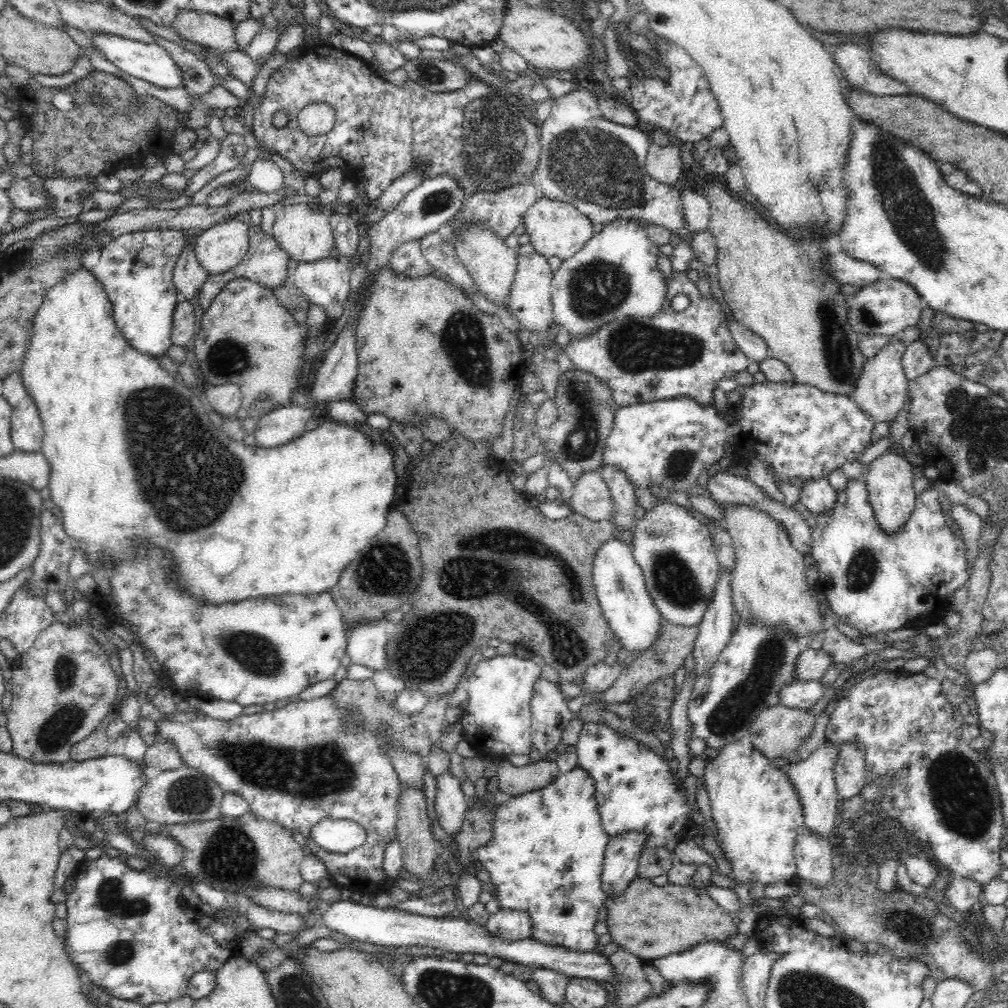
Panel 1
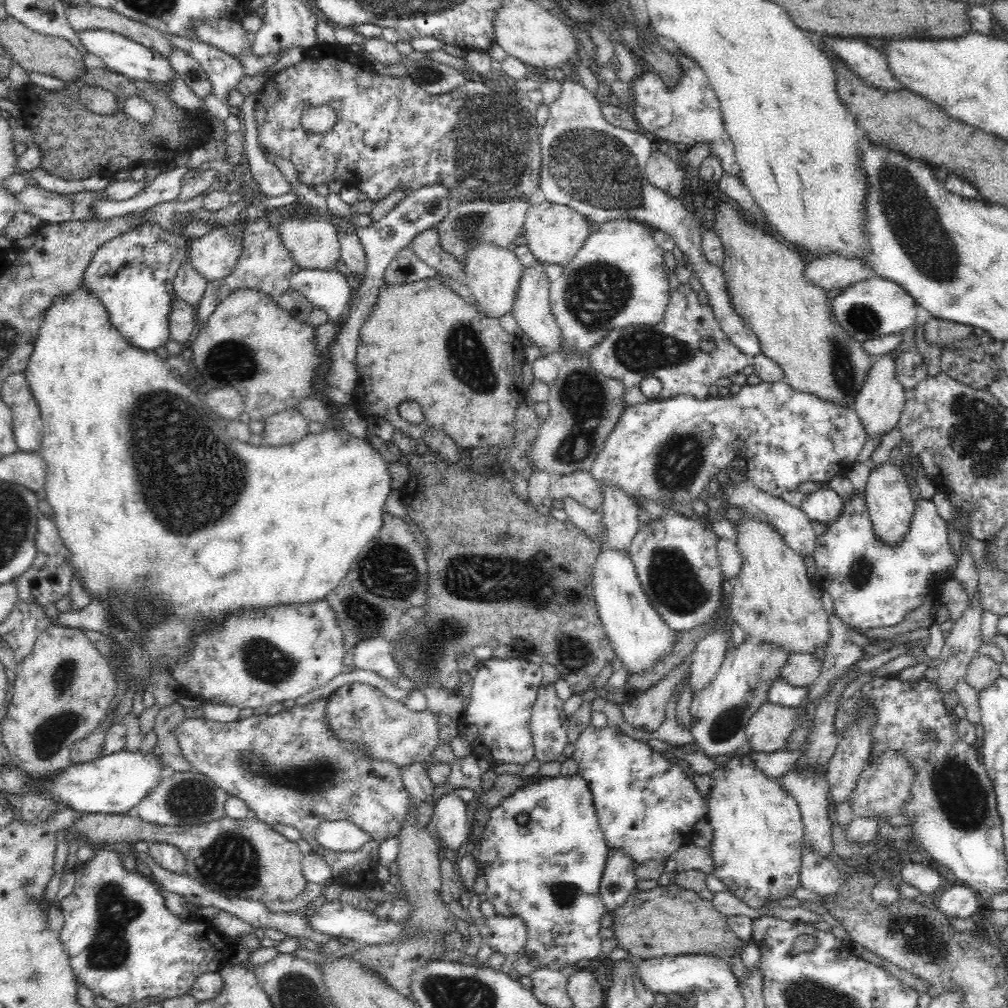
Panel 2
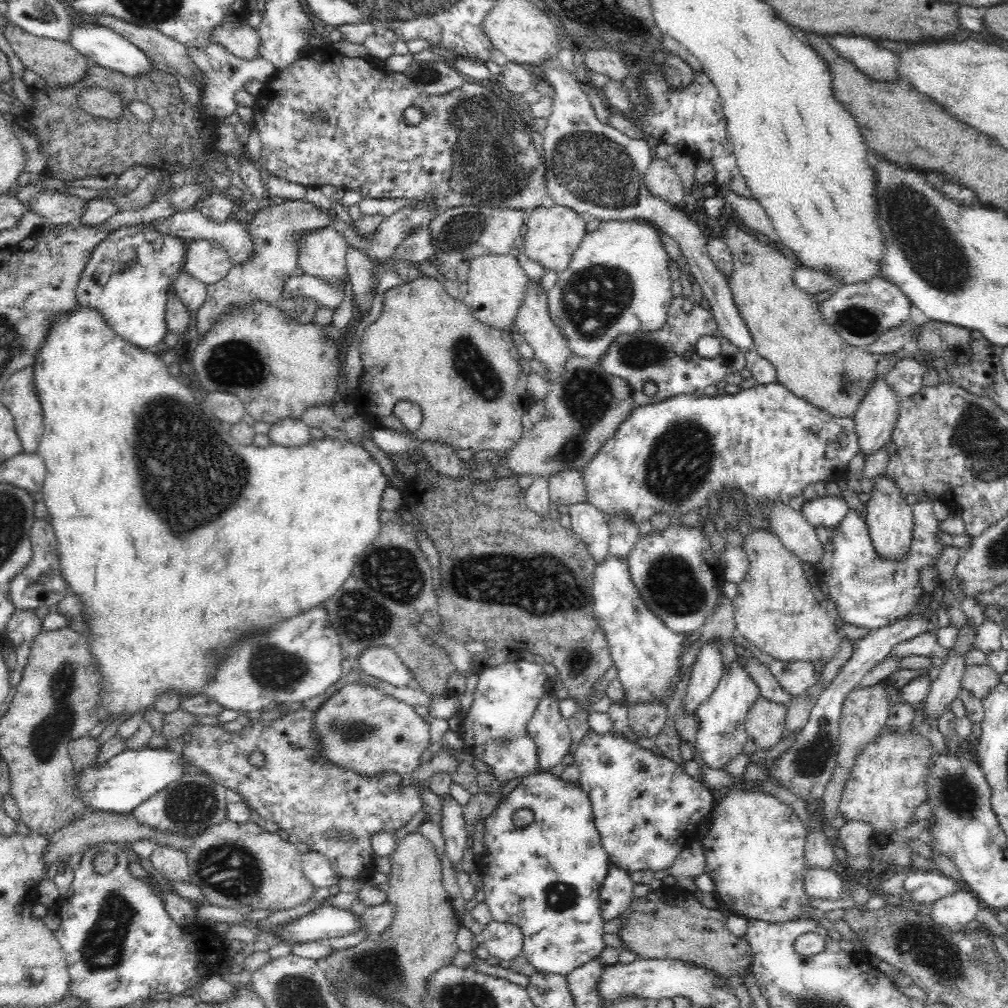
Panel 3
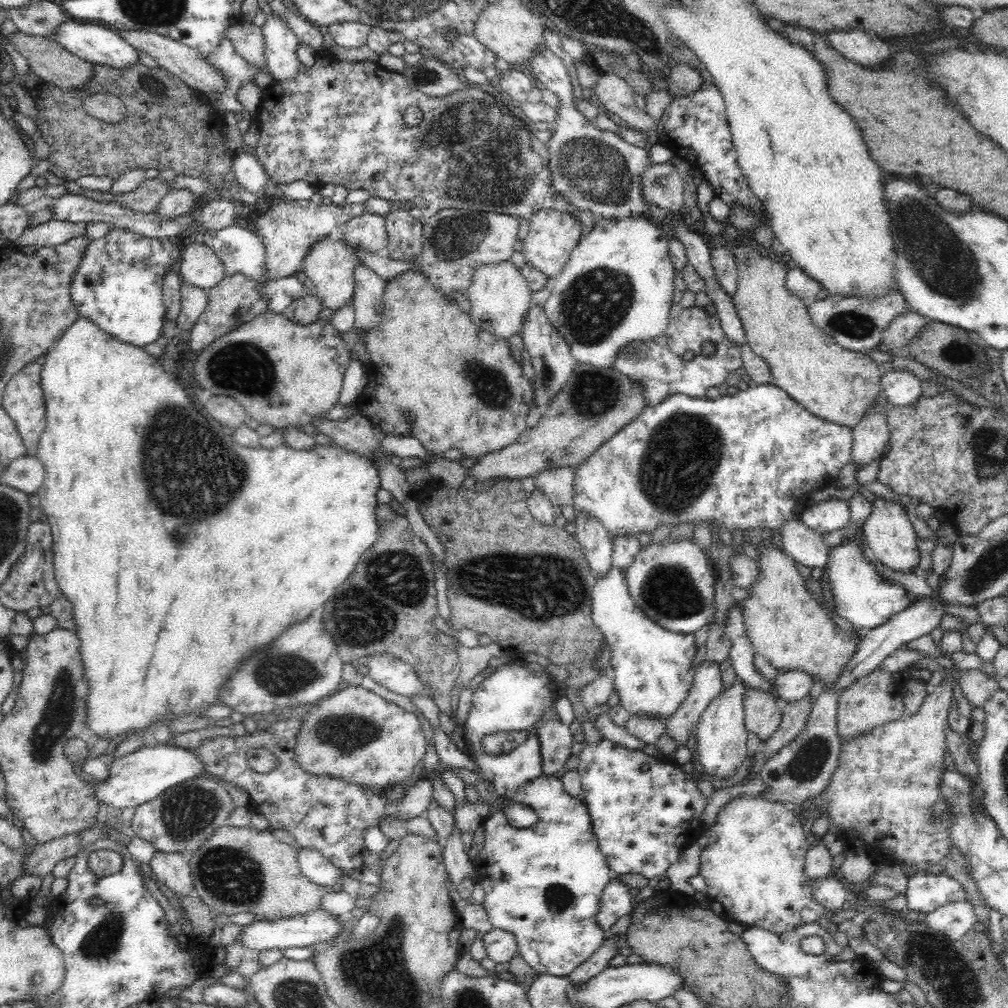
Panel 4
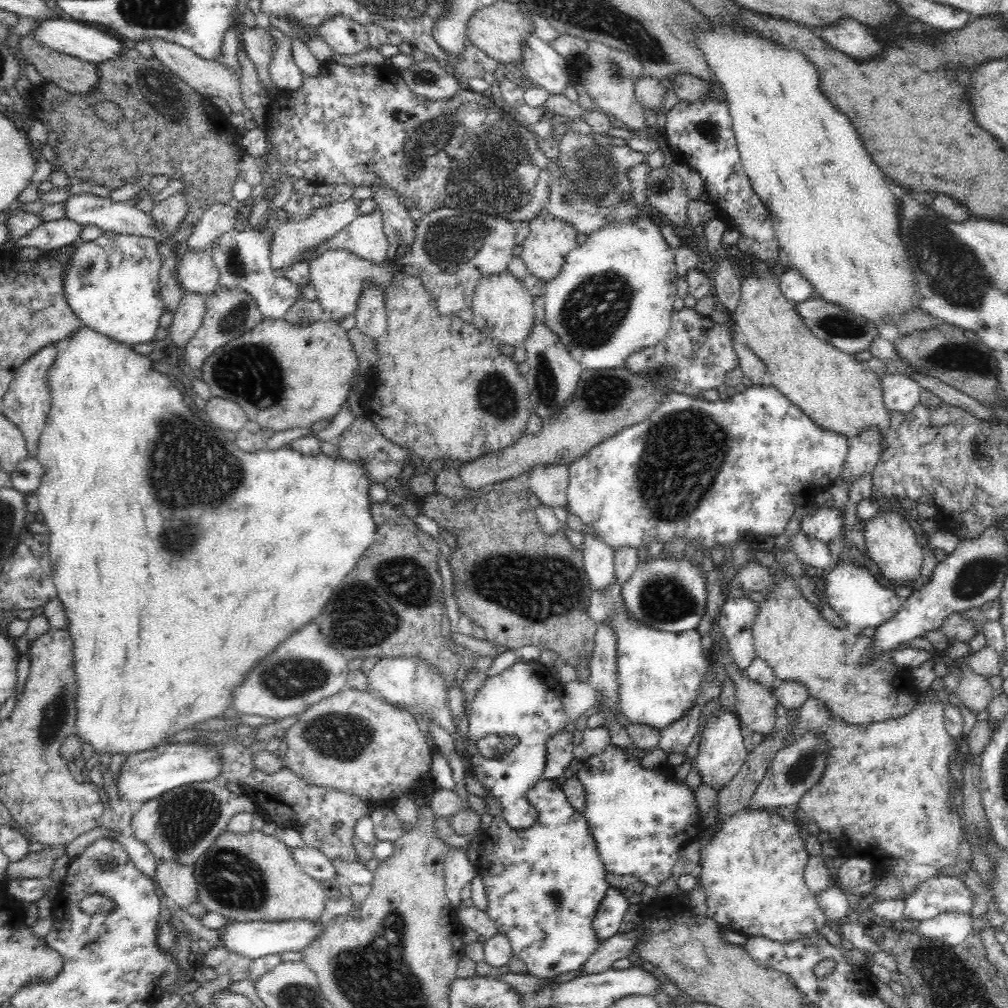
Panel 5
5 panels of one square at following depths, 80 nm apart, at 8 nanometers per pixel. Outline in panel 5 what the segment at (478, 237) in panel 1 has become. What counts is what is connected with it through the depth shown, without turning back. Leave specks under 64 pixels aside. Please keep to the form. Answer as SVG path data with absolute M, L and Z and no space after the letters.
M508 270L496 276L480 279L474 291L471 309L474 315L472 324L498 344L508 344L513 347L523 345L536 322L533 297L523 282L510 275Z

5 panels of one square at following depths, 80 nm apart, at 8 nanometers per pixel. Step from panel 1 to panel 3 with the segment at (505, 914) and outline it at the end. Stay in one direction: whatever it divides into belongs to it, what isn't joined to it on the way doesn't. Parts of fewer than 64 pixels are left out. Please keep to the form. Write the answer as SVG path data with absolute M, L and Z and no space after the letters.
M491 921L477 938L478 943L488 949L489 956L500 961L512 961L521 955L523 937L521 929L512 924Z

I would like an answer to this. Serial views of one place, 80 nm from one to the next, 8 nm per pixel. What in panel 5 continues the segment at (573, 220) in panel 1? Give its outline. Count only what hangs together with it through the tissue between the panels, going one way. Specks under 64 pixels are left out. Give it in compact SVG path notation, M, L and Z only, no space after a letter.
M543 211L531 221L530 235L521 244L522 252L520 257L524 261L528 273L547 283L560 272L568 253L577 246L577 233L570 224L562 220L556 220L552 215Z

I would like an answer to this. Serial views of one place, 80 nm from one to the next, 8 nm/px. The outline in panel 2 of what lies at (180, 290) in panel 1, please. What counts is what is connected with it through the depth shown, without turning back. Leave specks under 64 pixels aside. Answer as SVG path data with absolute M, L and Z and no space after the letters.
M186 260L180 265L173 280L175 297L196 308L205 295L207 284L208 281L198 275L190 261Z

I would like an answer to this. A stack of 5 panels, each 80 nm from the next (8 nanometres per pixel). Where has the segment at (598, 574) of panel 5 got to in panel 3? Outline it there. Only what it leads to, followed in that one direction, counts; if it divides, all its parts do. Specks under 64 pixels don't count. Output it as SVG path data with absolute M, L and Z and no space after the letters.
M577 503L569 507L572 530L584 541L588 555L594 559L596 567L600 566L610 555L610 529L606 518L588 504Z

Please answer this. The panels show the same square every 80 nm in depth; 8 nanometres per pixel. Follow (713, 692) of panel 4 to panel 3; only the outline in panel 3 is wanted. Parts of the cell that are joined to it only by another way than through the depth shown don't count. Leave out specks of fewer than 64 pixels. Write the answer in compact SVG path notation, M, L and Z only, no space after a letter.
M704 642L697 659L692 666L690 679L687 683L686 695L680 708L688 715L696 716L696 710L714 692L724 673L722 655L716 647Z

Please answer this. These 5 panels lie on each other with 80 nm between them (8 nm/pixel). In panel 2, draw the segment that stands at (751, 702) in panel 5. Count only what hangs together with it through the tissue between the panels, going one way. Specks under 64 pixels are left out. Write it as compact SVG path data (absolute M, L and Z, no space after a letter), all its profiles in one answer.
M762 702L750 718L744 738L758 752L776 752L786 746L786 738L799 728L797 713L771 702Z

